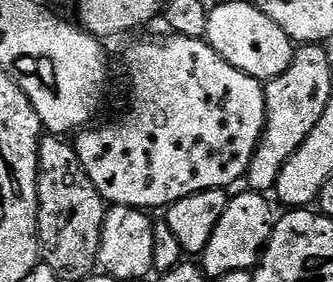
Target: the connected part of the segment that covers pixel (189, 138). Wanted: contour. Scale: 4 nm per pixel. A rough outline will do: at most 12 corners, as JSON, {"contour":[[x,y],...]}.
{"contour":[[181,34],[125,52],[128,111],[74,138],[105,203],[247,175],[261,79]]}

